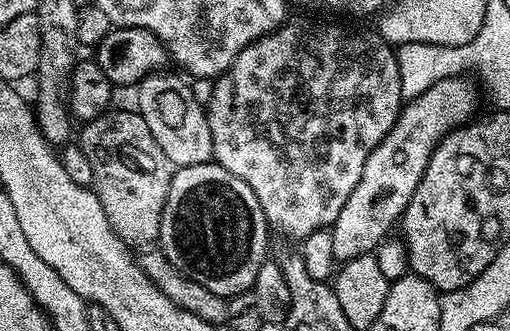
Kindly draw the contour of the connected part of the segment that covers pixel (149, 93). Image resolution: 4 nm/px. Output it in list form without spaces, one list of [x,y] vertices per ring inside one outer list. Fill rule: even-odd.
[[[168,72],[151,73],[135,86],[135,108],[142,115],[142,119],[146,119],[146,127],[150,127],[150,135],[158,139],[158,147],[162,147],[166,159],[172,166],[201,165],[212,161],[210,123],[205,106],[196,98],[195,91],[187,85],[189,82],[183,76],[175,77]]]

